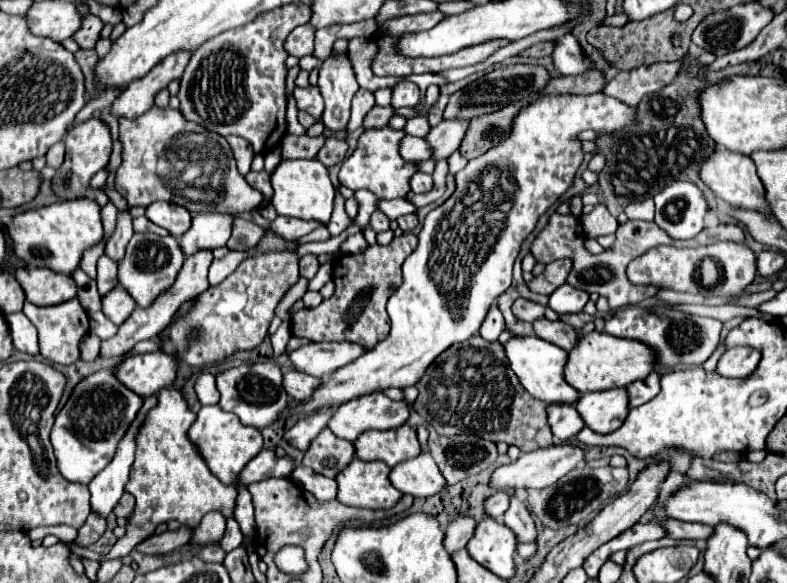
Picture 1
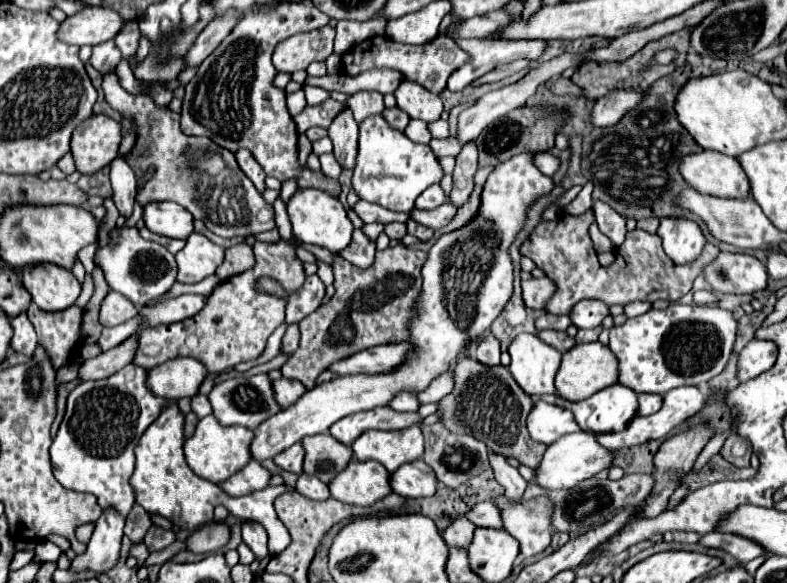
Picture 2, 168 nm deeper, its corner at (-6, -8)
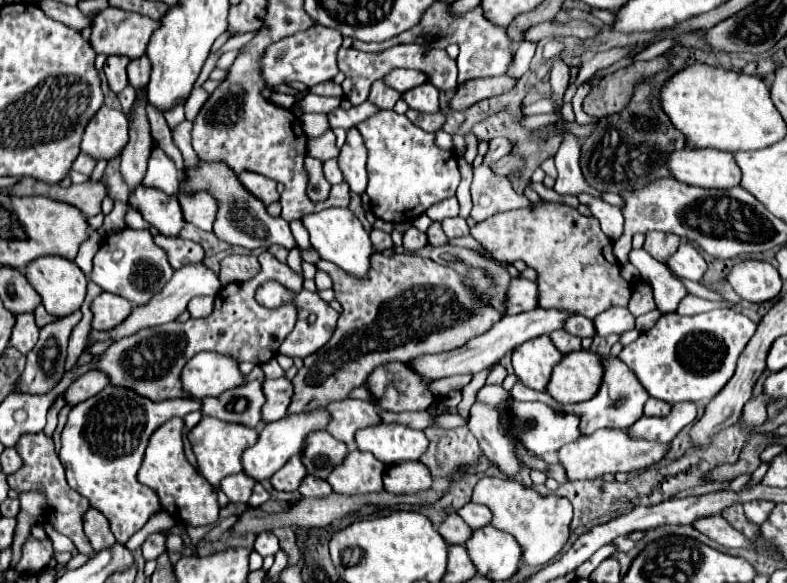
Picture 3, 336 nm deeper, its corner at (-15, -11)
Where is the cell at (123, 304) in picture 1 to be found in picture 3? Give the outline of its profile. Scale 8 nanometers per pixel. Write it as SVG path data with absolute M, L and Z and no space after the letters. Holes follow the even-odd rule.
M100 293L90 303L90 311L92 311L92 329L106 331L120 325L120 321L124 321L124 317L128 317L128 313L132 311L132 305L128 305L128 301L116 297L114 293Z

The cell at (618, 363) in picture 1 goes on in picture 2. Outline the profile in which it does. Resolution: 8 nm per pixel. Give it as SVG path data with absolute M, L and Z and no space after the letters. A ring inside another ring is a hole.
M599 340L589 342L589 344L577 344L577 346L573 346L573 350L563 354L559 374L555 376L557 394L563 396L569 402L585 400L585 398L593 396L595 392L599 392L603 388L609 388L609 386L613 386L617 382L619 382L619 360L611 352L611 348L601 344Z

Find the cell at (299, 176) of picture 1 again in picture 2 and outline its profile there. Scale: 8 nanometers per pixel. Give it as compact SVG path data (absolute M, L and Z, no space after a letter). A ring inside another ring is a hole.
M297 188L297 192L287 202L287 212L289 212L291 226L293 226L293 234L303 244L319 244L337 254L351 242L353 224L347 218L343 204L337 198L333 198L331 194L327 194L325 190Z

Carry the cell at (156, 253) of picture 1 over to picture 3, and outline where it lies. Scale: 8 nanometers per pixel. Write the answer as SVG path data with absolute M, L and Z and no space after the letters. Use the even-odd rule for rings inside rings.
M122 229L110 233L102 247L94 257L94 269L90 273L90 281L94 281L102 291L110 291L128 299L134 307L148 303L160 289L170 281L172 269L168 263L168 255L154 243L150 231L142 229Z

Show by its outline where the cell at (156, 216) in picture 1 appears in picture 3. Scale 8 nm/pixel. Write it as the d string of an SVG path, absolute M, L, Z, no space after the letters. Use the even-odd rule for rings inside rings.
M140 183L130 191L128 203L136 211L140 211L140 215L162 235L178 235L184 227L184 217L178 199L166 195L160 189L146 187Z

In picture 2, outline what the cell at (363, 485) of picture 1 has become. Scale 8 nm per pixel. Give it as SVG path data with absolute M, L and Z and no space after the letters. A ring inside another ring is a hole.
M353 458L347 470L339 474L331 484L331 496L343 504L373 506L391 494L391 474L379 462L359 462Z

